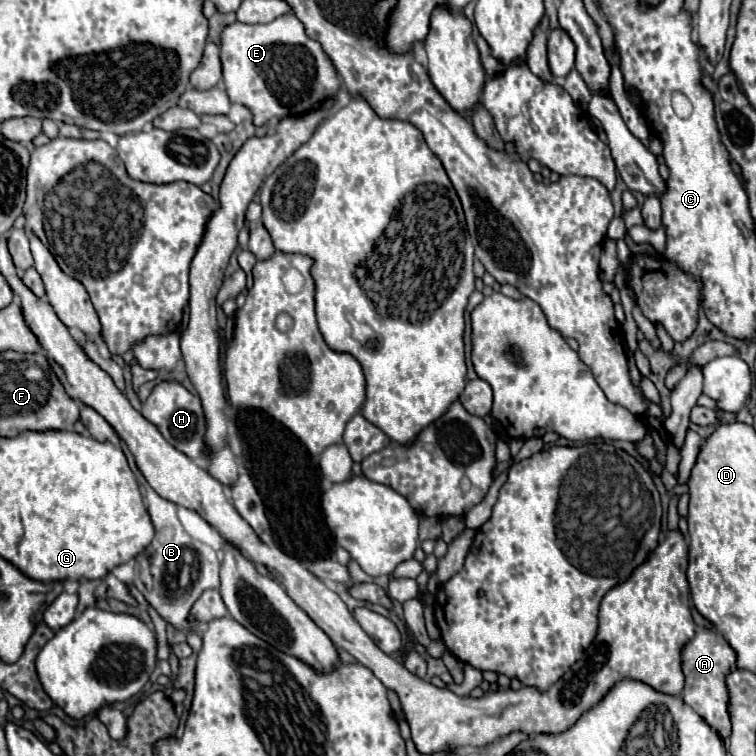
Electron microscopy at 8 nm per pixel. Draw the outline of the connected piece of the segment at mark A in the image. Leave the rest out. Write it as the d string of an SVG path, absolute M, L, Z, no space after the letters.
M702 630L698 632L684 648L682 652L682 668L686 676L686 686L682 692L682 698L688 706L692 706L720 736L728 742L730 736L730 716L726 712L728 704L728 692L726 692L726 674L730 672L734 664L734 650L726 644L726 640L712 632Z

